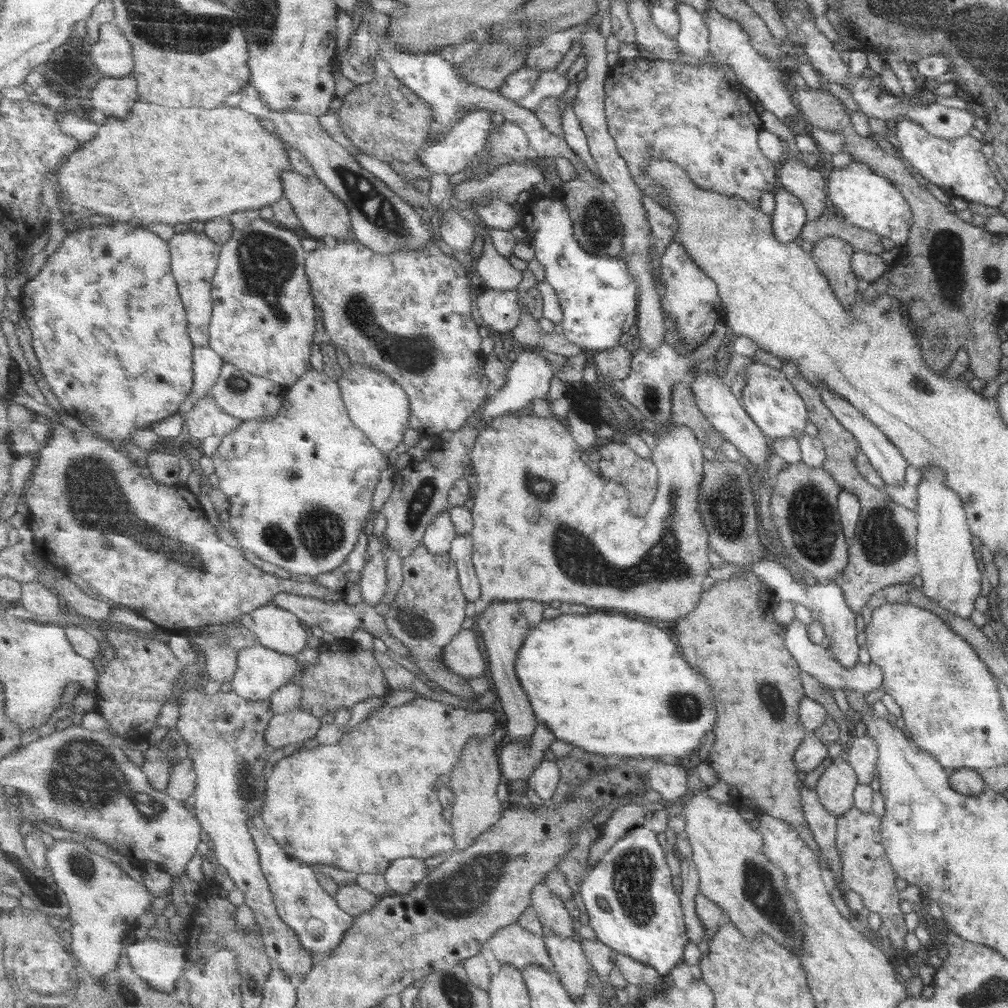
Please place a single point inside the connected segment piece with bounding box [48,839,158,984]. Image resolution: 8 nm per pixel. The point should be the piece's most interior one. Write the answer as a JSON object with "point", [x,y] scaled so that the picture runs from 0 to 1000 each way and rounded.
{"point":[105,895]}

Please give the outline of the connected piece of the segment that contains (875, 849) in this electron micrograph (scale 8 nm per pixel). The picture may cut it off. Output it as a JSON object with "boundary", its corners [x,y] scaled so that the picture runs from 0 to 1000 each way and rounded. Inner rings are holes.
{"boundary":[[[849,801],[830,811],[831,833],[829,836],[835,861],[834,870],[840,882],[850,885],[861,903],[875,910],[881,930],[888,940],[897,940],[900,926],[897,907],[893,902],[892,884],[888,878],[890,867],[879,849],[874,836],[874,813],[866,806],[856,807]]]}

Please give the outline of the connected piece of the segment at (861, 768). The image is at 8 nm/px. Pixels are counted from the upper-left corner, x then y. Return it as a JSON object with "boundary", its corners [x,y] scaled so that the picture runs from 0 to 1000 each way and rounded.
{"boundary":[[[862,730],[850,731],[839,746],[841,758],[848,764],[852,777],[862,779],[869,766],[870,738]]]}

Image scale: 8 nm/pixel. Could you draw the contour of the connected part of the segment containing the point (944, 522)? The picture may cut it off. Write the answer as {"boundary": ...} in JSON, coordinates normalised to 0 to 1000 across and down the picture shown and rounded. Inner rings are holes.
{"boundary":[[[921,463],[911,481],[909,555],[915,572],[915,588],[956,615],[962,615],[967,595],[978,588],[973,558],[966,554],[964,527],[952,493],[938,479],[933,463]]]}

